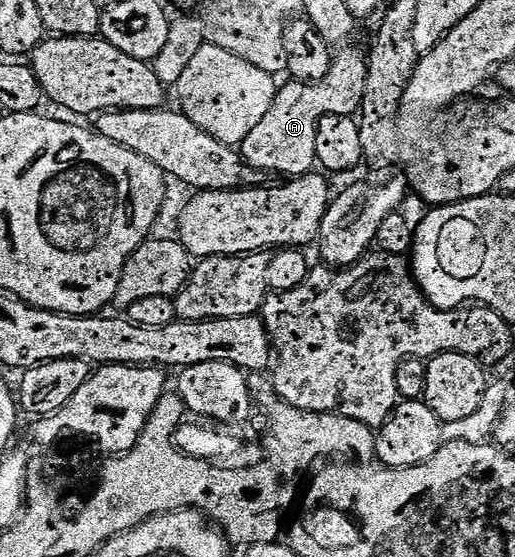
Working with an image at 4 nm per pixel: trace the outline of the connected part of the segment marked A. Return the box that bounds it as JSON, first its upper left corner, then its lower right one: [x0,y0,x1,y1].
[241,46,369,177]

